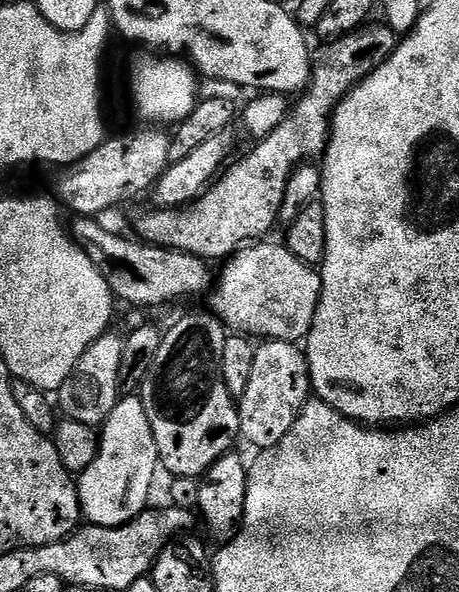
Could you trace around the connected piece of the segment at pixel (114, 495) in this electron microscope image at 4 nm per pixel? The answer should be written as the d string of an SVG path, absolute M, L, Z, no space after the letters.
M133 394L119 399L101 427L97 456L77 479L85 521L94 526L120 527L142 514L147 509L151 477L158 458L155 433L141 397Z

